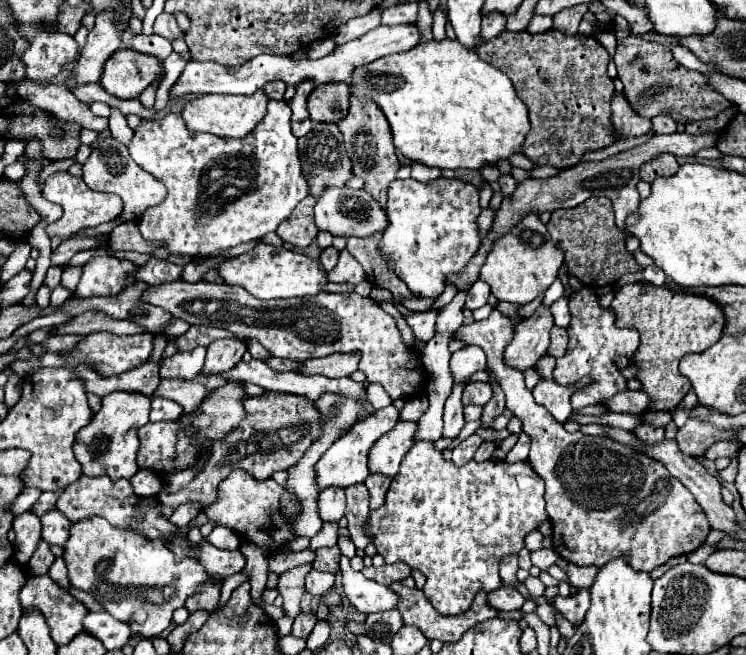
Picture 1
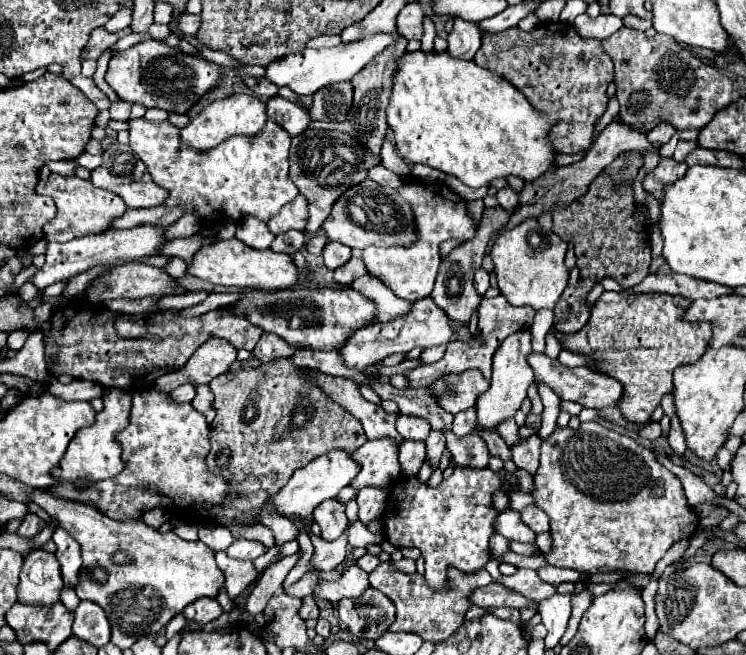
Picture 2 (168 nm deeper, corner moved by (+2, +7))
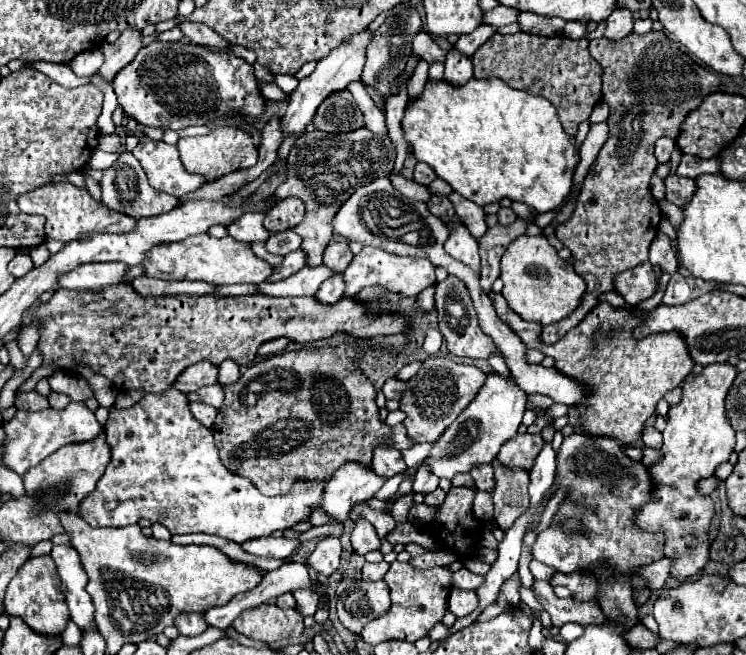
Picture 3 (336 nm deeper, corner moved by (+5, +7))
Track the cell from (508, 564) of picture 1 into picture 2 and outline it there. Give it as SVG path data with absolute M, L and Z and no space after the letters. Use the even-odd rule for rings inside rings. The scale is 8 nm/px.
M494 534L492 540L490 540L490 554L496 558L496 560L502 560L502 556L508 552L508 540L502 536L502 534Z

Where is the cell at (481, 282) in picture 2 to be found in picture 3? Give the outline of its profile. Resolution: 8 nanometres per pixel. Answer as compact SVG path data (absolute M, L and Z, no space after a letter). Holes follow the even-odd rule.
M457 222L453 230L449 230L449 238L445 242L445 252L449 252L455 260L459 260L479 272L477 240L471 236L471 232L461 222Z

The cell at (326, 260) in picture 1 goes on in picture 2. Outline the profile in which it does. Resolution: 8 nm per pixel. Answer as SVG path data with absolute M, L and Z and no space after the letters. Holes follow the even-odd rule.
M328 242L322 256L324 256L324 264L330 270L334 270L334 268L340 268L342 264L346 264L346 260L350 260L350 248L340 242Z

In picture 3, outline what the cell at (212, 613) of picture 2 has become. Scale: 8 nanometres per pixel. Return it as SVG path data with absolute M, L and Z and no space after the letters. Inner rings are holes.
M185 614L185 616L177 616L175 618L175 626L179 630L179 634L183 636L197 636L201 632L207 630L205 620L201 620L203 614Z

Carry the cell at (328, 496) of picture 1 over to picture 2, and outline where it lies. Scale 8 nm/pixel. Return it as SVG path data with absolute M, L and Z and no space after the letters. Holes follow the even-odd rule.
M338 498L324 500L314 508L312 516L314 522L320 526L324 540L336 540L344 532L344 528L348 526L344 512L346 512L346 504L342 504Z

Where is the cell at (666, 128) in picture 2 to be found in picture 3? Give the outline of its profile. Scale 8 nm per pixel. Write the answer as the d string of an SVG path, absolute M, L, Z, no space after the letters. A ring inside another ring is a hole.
M661 138L661 140L657 140L657 144L655 144L655 156L657 156L659 164L669 162L671 152L673 152L673 146L675 146L675 140L671 140L671 138Z

